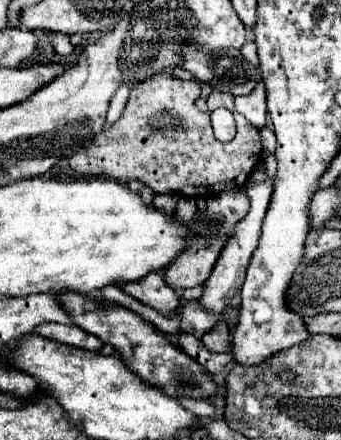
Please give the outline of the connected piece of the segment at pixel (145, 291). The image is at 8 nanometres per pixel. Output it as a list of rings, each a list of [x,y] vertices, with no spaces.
[[[149,273],[145,279],[141,279],[137,283],[121,283],[121,289],[127,295],[141,301],[143,305],[153,307],[155,311],[159,311],[165,317],[167,315],[173,317],[179,307],[179,293],[173,291],[171,287],[167,287],[161,273]]]

